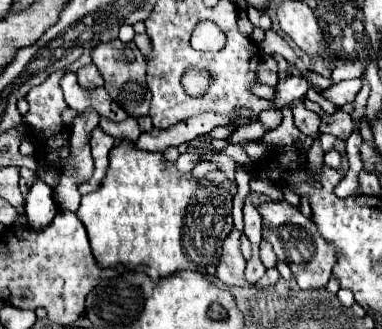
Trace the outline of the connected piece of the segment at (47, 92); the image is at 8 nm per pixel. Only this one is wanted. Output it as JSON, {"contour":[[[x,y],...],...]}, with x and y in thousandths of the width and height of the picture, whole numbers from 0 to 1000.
{"contour":[[[144,216],[123,234],[123,246],[86,264],[65,295],[76,313],[76,343],[60,356],[60,368],[81,380],[92,410],[118,422],[144,416],[170,392],[160,386],[160,337],[170,331],[170,301],[154,258],[165,222],[170,216]]]}

